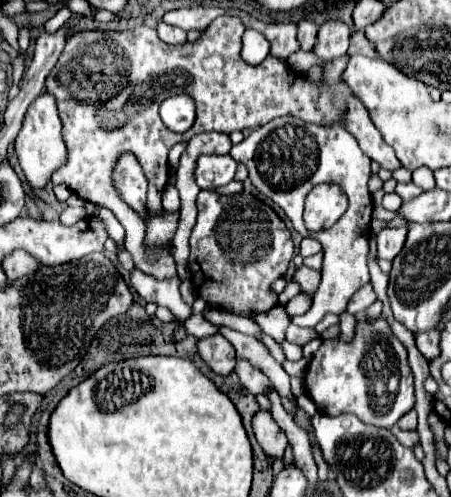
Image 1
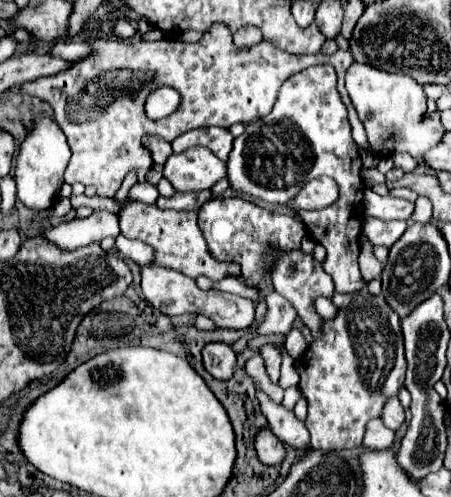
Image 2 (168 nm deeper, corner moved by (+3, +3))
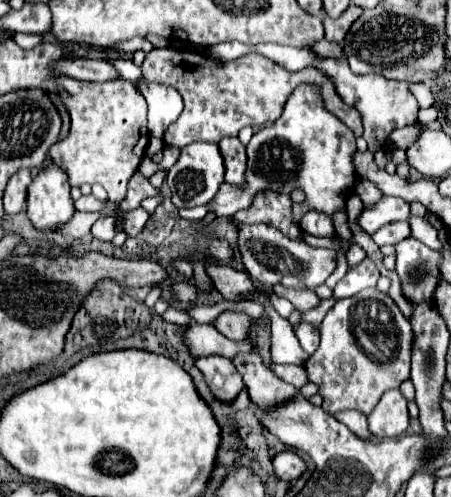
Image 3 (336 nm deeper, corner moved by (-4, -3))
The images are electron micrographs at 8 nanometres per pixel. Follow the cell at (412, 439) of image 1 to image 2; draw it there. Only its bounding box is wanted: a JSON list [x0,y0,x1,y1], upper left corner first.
[363,418,395,450]

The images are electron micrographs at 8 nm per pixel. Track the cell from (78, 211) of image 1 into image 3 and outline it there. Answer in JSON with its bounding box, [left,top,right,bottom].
[92,216,114,242]

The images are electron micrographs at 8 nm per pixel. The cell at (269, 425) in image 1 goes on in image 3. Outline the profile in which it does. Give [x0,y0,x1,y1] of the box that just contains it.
[272,450,306,480]

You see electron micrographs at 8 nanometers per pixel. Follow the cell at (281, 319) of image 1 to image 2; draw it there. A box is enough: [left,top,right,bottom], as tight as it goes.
[141,266,255,328]

